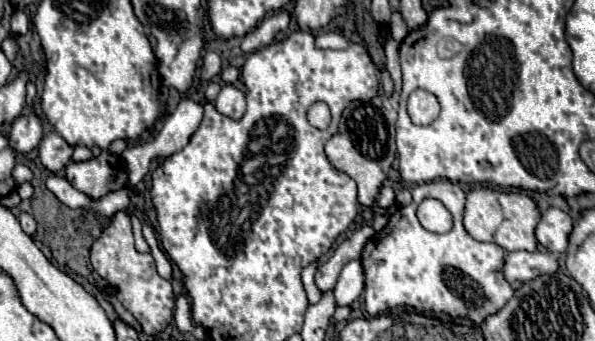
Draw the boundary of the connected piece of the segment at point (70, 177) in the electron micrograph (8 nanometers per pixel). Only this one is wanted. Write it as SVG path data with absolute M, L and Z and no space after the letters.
M103 151L99 157L93 157L83 163L71 161L65 167L65 177L77 191L89 195L91 199L101 199L109 191L119 191L127 187L127 177L123 175L121 179L119 165L121 161L115 159L115 155Z

